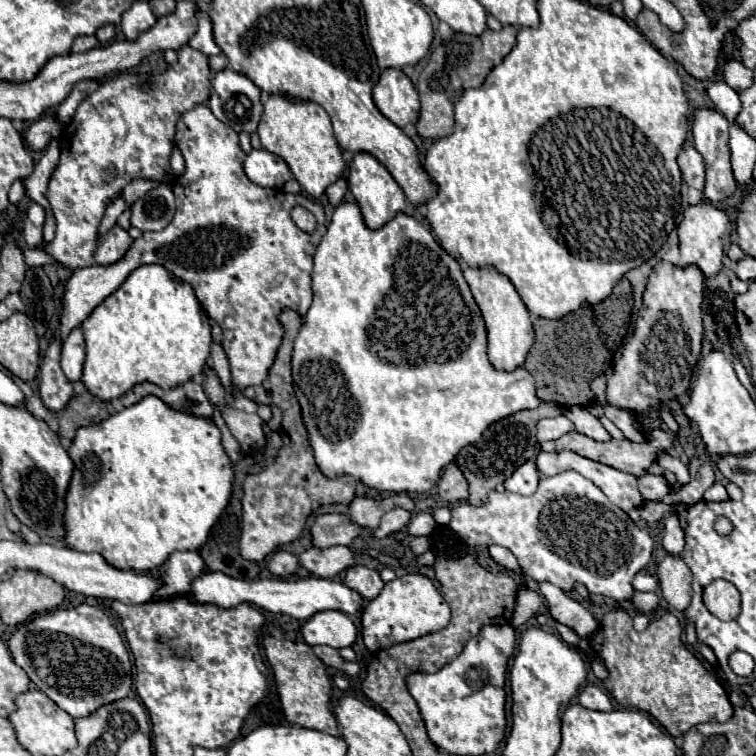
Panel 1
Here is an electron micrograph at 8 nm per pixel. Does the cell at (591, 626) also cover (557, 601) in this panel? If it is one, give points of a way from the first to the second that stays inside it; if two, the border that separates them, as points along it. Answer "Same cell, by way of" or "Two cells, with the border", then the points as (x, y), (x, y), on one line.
Same cell, by way of (576, 608)

